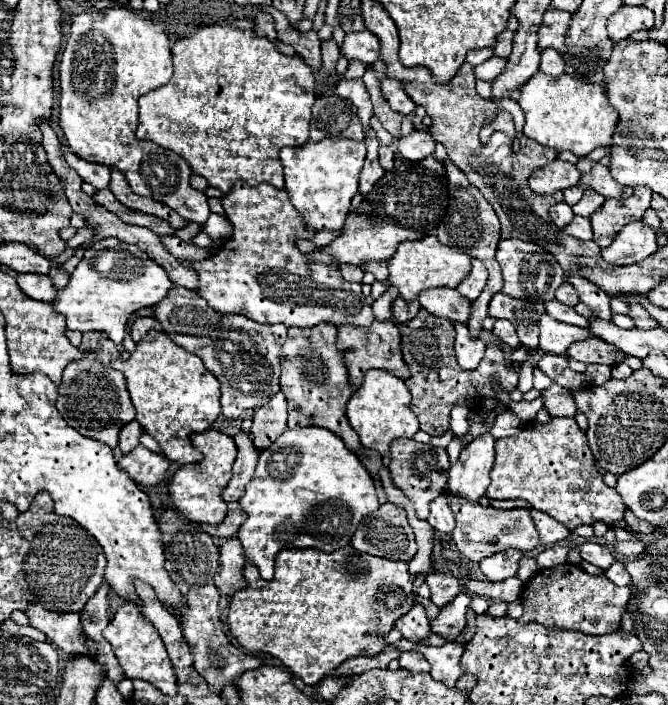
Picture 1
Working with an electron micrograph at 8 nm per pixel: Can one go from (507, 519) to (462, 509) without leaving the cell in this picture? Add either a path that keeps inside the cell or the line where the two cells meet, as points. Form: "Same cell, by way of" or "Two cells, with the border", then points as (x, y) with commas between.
Same cell, by way of (484, 523)

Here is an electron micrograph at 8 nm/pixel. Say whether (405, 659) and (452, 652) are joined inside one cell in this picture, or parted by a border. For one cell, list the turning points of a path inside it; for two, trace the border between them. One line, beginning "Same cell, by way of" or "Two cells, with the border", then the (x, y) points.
Two cells, with the border (401, 653), (412, 651), (419, 652), (420, 654), (422, 654), (422, 656), (425, 656), (426, 660), (428, 660), (431, 666), (430, 673)

